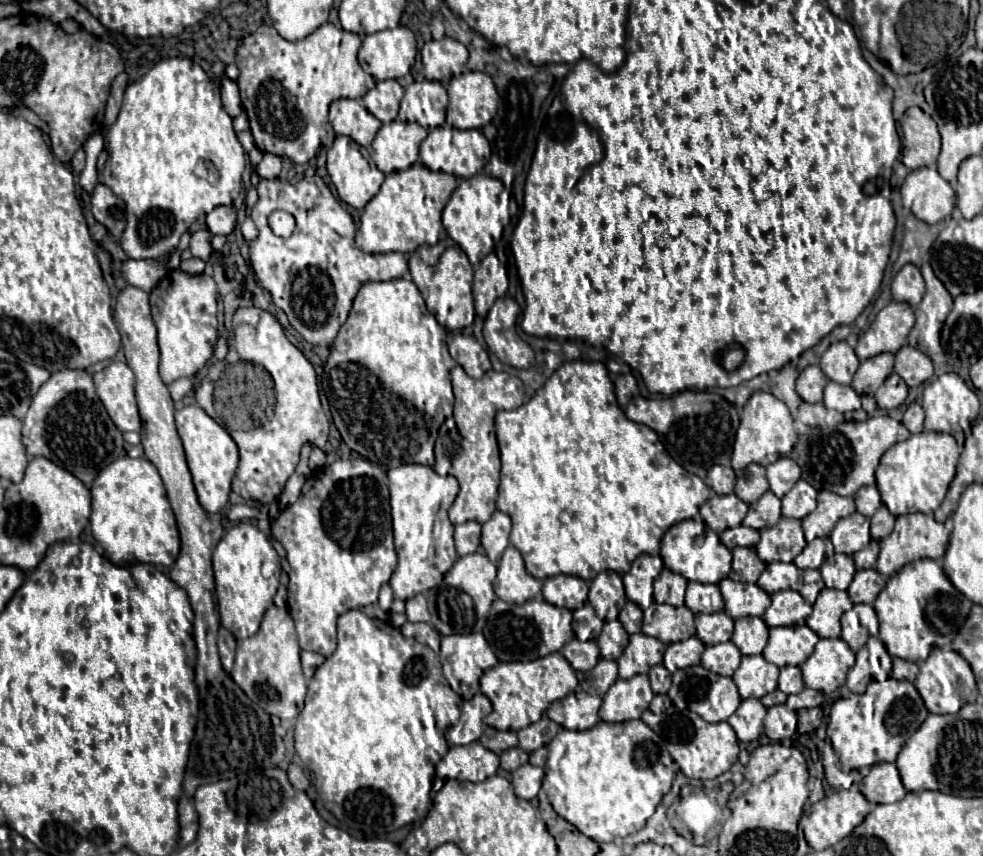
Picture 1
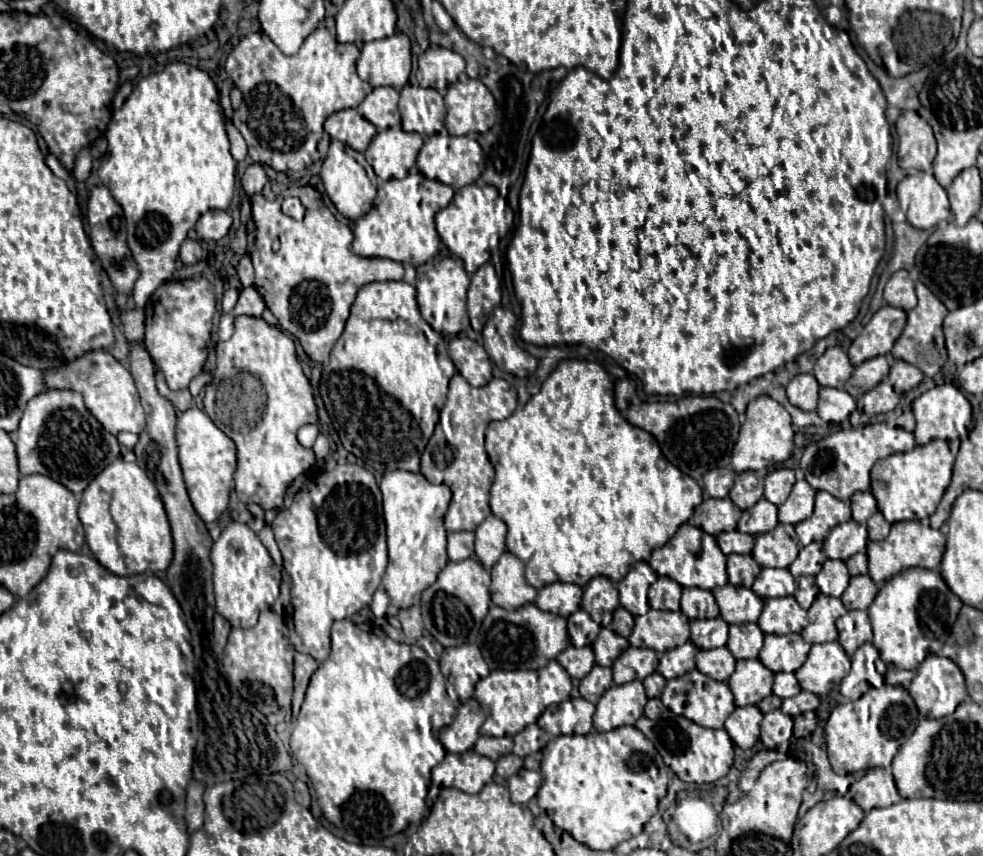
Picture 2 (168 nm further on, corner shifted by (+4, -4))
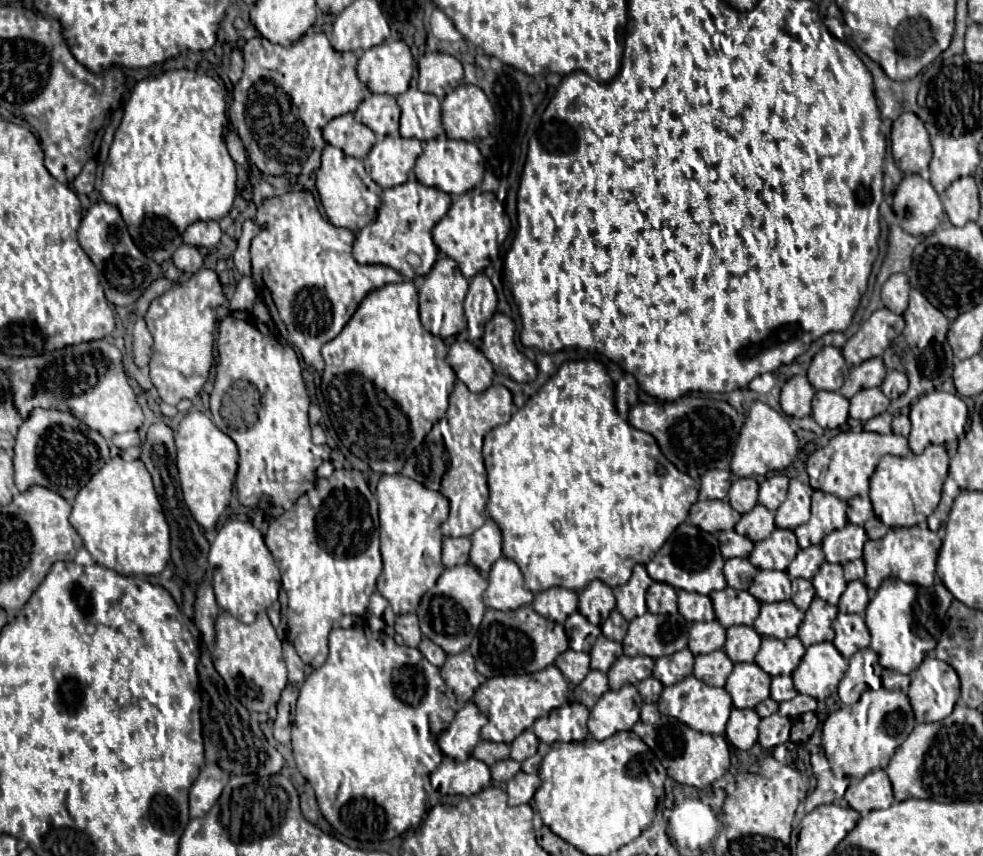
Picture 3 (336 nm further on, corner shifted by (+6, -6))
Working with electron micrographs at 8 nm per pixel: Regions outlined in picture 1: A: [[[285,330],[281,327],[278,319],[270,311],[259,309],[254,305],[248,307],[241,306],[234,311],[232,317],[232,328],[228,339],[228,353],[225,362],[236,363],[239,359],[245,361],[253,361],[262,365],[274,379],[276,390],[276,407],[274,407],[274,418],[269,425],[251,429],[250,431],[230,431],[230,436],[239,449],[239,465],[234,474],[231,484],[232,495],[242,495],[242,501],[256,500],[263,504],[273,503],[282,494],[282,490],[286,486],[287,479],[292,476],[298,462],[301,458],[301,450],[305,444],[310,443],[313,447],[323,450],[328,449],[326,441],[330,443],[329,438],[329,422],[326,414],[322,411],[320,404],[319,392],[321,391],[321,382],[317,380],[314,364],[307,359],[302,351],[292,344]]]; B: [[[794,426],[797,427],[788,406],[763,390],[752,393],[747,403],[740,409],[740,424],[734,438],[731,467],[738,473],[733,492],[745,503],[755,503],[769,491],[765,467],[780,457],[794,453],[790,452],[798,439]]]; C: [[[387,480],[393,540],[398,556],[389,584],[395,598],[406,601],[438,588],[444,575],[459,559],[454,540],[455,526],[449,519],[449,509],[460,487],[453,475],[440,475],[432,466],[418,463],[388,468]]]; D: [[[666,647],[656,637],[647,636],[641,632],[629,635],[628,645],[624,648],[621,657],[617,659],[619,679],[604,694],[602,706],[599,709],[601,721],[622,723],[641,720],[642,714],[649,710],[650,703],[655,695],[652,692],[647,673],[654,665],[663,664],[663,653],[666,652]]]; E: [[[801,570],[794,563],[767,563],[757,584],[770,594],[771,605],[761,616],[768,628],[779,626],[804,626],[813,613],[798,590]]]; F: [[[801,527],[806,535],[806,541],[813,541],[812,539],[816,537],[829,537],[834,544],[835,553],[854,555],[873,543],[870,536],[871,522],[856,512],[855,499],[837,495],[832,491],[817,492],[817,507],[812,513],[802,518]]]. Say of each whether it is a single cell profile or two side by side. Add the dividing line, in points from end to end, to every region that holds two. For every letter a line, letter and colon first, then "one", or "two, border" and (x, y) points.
A: one
B: two, border (764, 468), (761, 464), (752, 462), (747, 464), (738, 473)
C: one
D: two, border (646, 674), (638, 673), (630, 678), (619, 678)
E: two, border (797, 589), (785, 588), (770, 594)
F: two, border (855, 512), (839, 519), (831, 529), (829, 536)

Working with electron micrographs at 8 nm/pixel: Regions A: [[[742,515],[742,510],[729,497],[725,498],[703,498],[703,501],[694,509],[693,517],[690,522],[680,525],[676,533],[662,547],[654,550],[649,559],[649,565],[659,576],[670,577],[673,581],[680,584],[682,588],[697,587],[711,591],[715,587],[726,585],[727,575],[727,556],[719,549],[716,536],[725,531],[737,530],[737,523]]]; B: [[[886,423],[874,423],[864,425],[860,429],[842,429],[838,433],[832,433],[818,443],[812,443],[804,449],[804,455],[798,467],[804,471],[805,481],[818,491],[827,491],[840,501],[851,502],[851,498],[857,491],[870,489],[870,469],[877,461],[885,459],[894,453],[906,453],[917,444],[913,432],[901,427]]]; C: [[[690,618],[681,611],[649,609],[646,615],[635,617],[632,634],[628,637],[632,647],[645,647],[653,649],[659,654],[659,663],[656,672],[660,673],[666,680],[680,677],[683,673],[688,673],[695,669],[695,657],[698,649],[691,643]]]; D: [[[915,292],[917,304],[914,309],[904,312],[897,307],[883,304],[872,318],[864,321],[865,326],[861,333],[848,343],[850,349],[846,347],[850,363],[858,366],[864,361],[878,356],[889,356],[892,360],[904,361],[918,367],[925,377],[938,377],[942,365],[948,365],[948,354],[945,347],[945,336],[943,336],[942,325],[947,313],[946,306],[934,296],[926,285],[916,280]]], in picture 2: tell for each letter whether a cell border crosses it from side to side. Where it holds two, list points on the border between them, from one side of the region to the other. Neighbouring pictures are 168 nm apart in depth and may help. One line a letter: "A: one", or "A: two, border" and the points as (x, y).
A: two, border (689, 522), (702, 529), (715, 536)
B: one
C: two, border (688, 639), (686, 642), (659, 654)
D: two, border (907, 312), (904, 328), (889, 350), (889, 355)

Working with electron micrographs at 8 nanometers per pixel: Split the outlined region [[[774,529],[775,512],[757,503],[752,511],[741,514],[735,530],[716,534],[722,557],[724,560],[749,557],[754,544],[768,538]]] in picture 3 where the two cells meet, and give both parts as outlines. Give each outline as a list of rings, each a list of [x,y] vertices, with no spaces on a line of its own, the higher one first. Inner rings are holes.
[[[757,503],[749,513],[741,514],[741,519],[735,526],[736,533],[748,537],[754,544],[768,538],[774,529],[777,529],[775,512],[761,503]]]
[[[736,530],[718,532],[716,536],[724,560],[747,558],[754,548],[754,543],[748,537],[736,533]]]

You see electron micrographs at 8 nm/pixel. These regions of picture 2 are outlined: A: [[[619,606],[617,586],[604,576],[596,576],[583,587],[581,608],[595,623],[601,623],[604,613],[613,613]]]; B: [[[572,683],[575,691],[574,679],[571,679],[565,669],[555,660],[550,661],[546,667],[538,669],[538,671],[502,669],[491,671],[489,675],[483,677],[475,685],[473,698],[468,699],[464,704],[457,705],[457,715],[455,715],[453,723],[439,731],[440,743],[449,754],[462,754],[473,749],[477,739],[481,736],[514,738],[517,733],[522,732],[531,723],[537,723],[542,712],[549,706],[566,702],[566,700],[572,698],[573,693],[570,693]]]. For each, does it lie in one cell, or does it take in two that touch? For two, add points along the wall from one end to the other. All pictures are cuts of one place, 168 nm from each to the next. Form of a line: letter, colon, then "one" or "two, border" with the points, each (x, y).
A: one
B: two, border (473, 698), (485, 711), (485, 720), (479, 728), (481, 735)

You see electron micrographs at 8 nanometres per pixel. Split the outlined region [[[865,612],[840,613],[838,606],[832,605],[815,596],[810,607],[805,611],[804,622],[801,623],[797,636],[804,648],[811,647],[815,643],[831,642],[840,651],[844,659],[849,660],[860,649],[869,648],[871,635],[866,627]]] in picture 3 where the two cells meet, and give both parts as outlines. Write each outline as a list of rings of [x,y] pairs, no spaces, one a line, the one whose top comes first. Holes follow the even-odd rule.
[[[815,596],[805,611],[804,622],[801,623],[797,633],[804,648],[811,647],[815,643],[831,642],[835,636],[832,623],[837,616],[838,606]]]
[[[865,612],[840,613],[832,623],[835,632],[834,647],[840,651],[844,659],[849,660],[860,649],[869,648],[871,635],[866,627]]]

